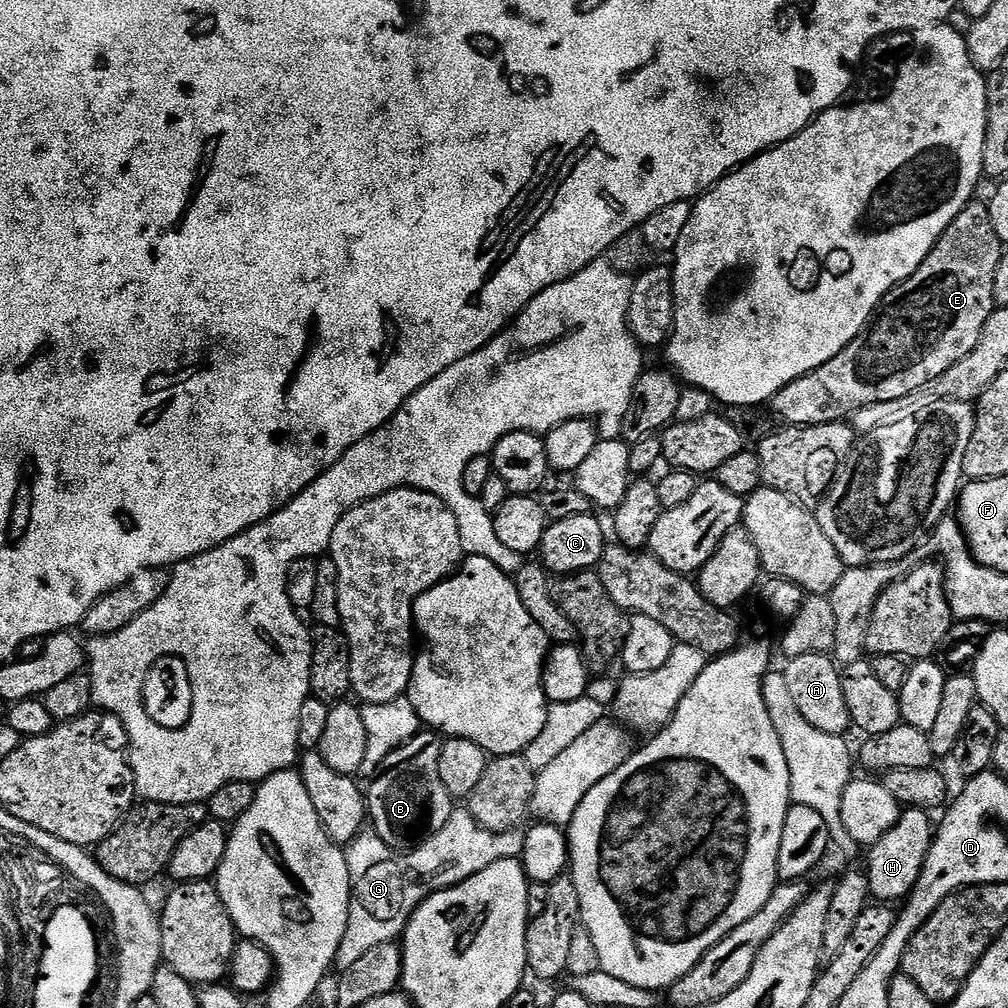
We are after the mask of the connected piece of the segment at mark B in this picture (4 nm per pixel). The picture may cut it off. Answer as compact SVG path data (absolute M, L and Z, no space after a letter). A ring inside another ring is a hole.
M419 731L411 741L389 754L374 773L372 781L376 781L367 785L371 827L393 853L413 852L434 838L434 834L446 826L454 810L452 796L446 786L442 786L442 774L438 774L438 758L443 745L444 740L435 731Z

